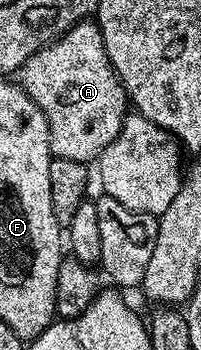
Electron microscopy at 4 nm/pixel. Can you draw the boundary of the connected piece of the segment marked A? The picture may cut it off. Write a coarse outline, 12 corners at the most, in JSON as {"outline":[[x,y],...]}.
{"outline":[[82,20],[16,80],[57,159],[97,161],[128,97],[102,32]]}

